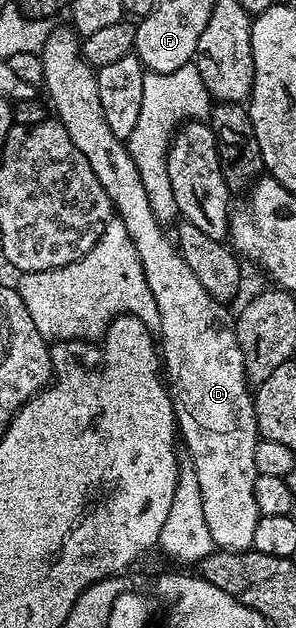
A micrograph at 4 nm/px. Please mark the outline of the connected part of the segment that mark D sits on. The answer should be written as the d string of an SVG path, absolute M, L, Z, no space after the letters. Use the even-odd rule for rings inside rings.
M55 28L40 52L44 63L44 90L46 89L47 95L50 96L49 104L52 106L53 116L58 124L64 127L64 131L68 131L68 139L76 143L80 155L88 159L88 167L92 167L96 179L100 179L100 187L104 187L117 220L124 223L136 247L146 282L152 291L152 299L156 299L156 329L157 332L162 332L160 361L164 366L164 384L174 408L174 420L181 444L182 441L186 444L186 453L190 456L187 457L189 464L194 466L196 480L200 483L200 499L204 503L204 519L208 523L208 531L219 550L228 553L247 552L254 544L256 523L260 516L258 497L254 494L254 488L257 487L258 481L260 482L256 467L256 447L260 438L254 410L254 393L246 379L244 355L234 334L231 314L222 313L223 306L214 301L201 286L192 268L188 267L176 248L175 242L162 234L163 222L158 220L148 203L148 195L144 191L140 173L136 171L136 163L132 163L132 155L126 150L126 141L116 139L116 135L112 135L108 127L108 119L104 119L104 106L100 104L100 87L95 66L89 65L82 57L79 34L75 33L73 28L65 28Z

